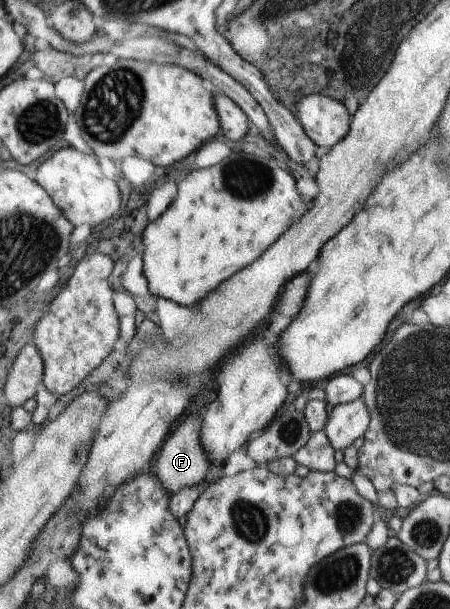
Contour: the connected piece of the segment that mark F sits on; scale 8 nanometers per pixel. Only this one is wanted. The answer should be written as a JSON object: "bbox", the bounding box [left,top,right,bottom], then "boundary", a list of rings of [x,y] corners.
{"bbox":[157,416,212,497],"boundary":[[[191,416],[187,422],[185,420],[179,422],[174,433],[170,434],[169,440],[161,447],[157,478],[169,490],[171,497],[175,497],[175,494],[179,494],[183,488],[201,486],[205,476],[207,476],[207,472],[211,470],[212,464],[200,443],[201,433],[201,420],[197,416]]]}

